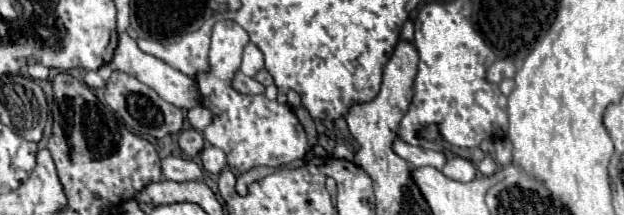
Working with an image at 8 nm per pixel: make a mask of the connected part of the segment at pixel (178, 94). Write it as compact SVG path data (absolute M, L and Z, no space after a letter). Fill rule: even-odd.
M121 33L119 35L119 43L117 43L117 49L115 49L115 55L113 55L113 61L109 63L109 67L113 71L123 71L127 75L137 77L141 83L145 83L155 93L159 93L159 97L163 97L167 103L171 103L171 105L175 105L179 109L191 109L191 107L199 105L199 89L197 89L197 83L191 77L187 77L181 71L177 71L171 65L167 65L165 61L155 59L153 55L139 51L137 41L131 35L127 35L127 33Z

